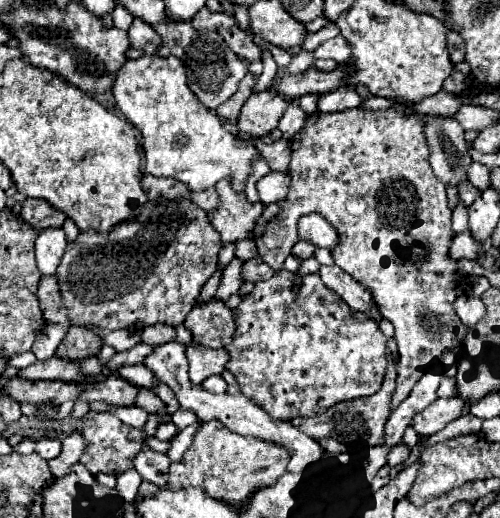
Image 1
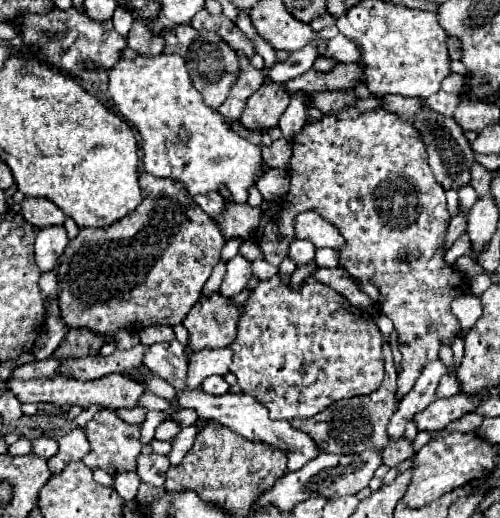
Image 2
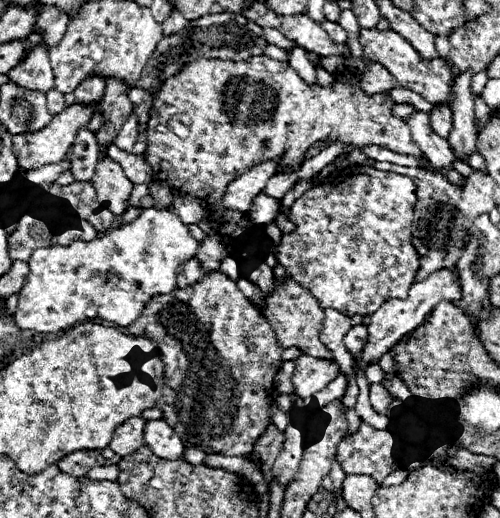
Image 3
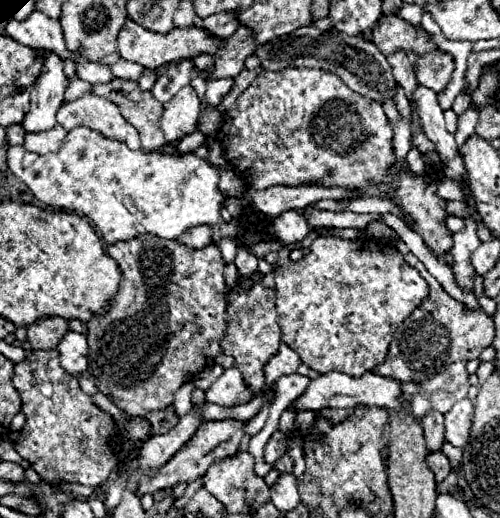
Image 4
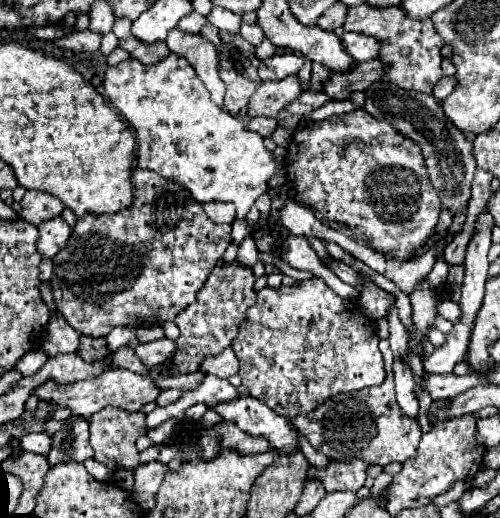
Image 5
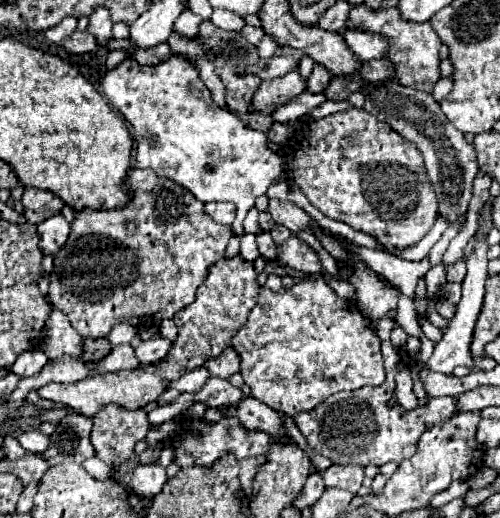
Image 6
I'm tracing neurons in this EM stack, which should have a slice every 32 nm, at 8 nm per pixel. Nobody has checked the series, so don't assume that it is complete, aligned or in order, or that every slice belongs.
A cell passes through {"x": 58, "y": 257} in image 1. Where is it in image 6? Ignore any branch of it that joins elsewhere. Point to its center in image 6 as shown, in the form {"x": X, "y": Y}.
{"x": 54, "y": 232}

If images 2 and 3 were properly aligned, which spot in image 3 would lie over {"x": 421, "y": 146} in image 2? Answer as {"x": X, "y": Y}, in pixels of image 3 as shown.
{"x": 207, "y": 59}

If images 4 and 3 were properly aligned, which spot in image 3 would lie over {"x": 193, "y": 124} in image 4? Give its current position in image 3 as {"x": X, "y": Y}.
{"x": 125, "y": 182}

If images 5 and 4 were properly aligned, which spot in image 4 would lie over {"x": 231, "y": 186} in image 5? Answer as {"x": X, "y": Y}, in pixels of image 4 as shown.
{"x": 194, "y": 208}

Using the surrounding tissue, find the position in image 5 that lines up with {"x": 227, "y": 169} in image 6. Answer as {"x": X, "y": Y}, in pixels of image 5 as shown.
{"x": 227, "y": 169}

